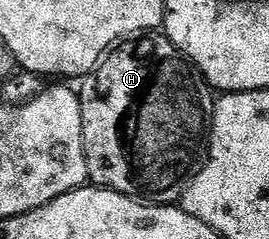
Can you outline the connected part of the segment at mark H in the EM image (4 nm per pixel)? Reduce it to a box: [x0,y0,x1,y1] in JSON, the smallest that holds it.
[80,34,215,206]

